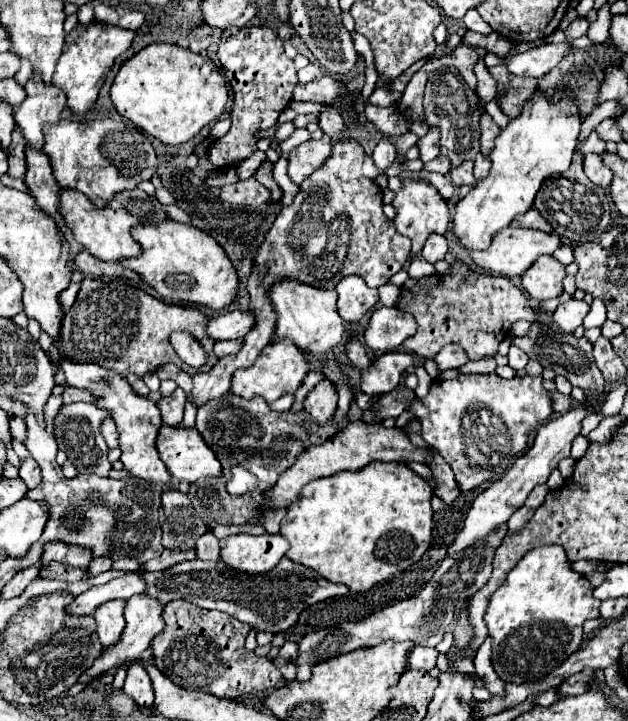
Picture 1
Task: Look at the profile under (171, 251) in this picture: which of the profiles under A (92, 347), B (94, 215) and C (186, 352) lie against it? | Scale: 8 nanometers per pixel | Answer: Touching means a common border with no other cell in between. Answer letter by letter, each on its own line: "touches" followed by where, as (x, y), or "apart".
A: touches (178, 303)
B: touches (136, 241)
C: apart

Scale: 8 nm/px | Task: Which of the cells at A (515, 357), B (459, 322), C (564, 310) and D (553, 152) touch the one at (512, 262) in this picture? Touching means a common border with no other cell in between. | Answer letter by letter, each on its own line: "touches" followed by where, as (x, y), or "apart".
A: apart
B: touches (498, 274)
C: apart
D: touches (491, 241)

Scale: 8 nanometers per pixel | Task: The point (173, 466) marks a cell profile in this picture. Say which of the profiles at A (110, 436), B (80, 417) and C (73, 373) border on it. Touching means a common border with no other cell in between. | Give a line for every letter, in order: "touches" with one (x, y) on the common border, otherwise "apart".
A: apart
B: apart
C: touches (159, 456)

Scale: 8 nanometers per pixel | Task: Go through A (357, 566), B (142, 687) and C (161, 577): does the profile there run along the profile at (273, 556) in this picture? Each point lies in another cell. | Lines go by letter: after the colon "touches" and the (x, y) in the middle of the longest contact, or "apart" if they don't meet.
A: touches (287, 543)
B: apart
C: touches (248, 571)

